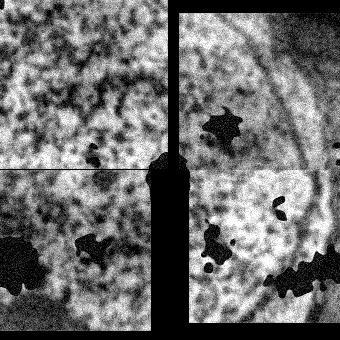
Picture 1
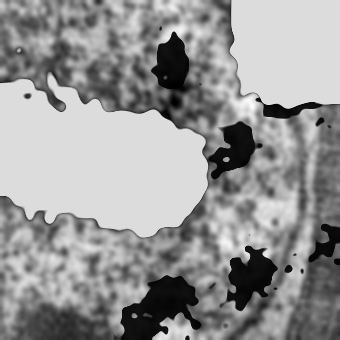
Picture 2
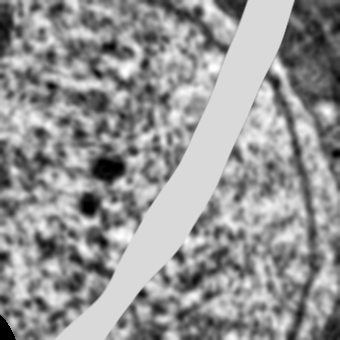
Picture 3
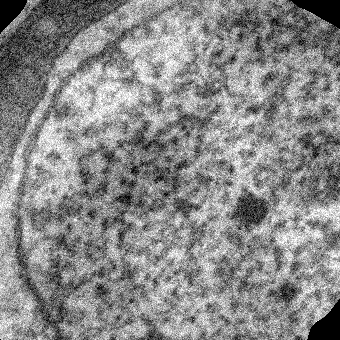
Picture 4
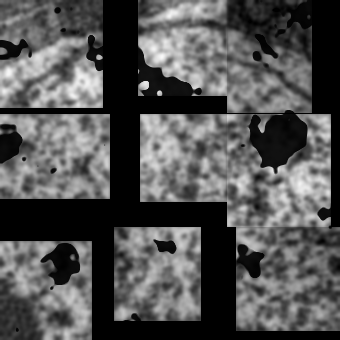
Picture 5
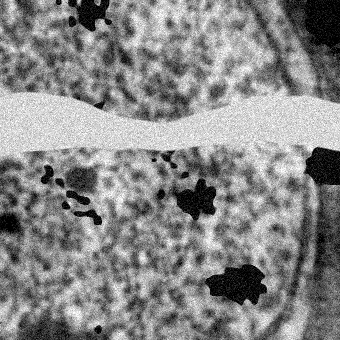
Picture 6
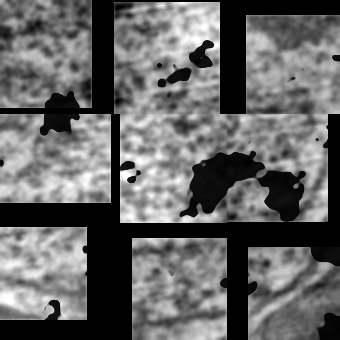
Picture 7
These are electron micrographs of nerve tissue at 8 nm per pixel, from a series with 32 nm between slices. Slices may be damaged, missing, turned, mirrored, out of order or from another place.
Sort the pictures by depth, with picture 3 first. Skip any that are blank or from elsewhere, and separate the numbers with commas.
3, 1, 5, 2, 7, 4, 6

